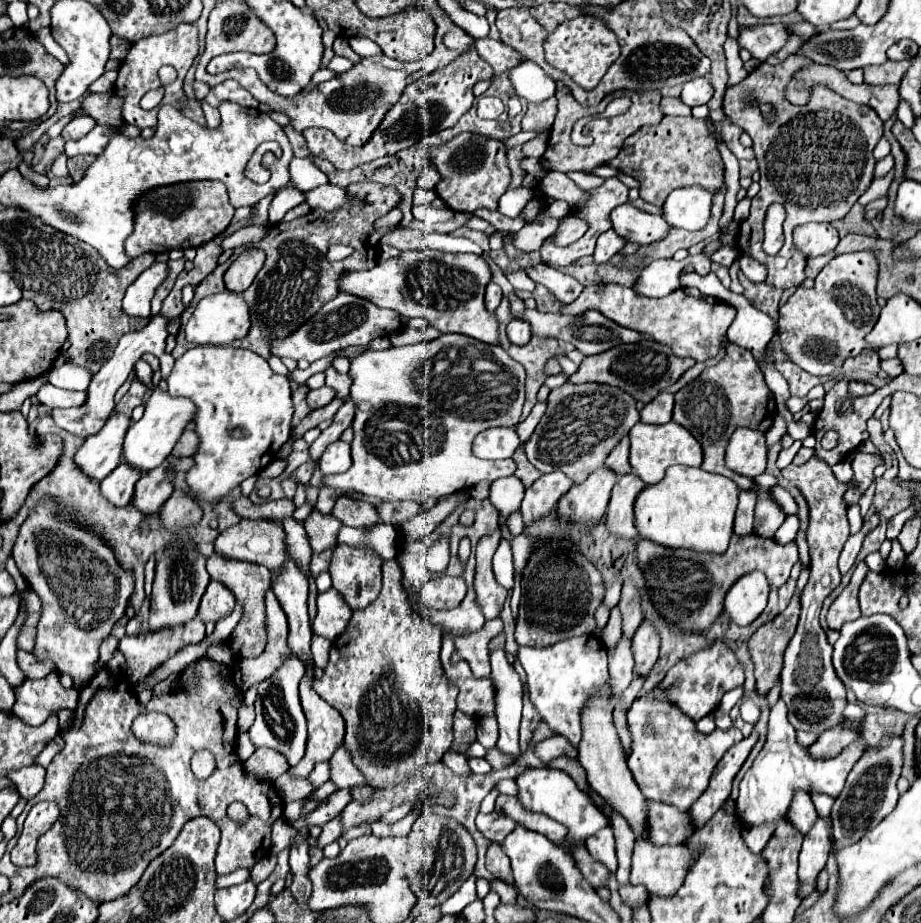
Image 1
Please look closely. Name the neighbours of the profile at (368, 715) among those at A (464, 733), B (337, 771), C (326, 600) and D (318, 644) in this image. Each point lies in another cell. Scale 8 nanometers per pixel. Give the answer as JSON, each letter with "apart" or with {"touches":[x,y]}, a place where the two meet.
{"A":{"touches":[453,729]},"B":{"touches":[355,765]},"C":{"touches":[344,628]},"D":{"touches":[328,654]}}

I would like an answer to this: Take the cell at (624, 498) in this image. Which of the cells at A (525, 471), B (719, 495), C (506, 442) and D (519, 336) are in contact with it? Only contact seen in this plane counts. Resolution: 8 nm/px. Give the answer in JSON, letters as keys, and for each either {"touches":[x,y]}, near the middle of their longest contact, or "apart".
{"A":"apart","B":{"touches":[633,512]},"C":"apart","D":"apart"}

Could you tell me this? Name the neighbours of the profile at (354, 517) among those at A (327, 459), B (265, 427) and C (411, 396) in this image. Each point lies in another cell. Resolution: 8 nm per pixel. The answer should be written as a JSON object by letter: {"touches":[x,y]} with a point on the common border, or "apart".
{"A":"apart","B":"apart","C":{"touches":[335,502]}}

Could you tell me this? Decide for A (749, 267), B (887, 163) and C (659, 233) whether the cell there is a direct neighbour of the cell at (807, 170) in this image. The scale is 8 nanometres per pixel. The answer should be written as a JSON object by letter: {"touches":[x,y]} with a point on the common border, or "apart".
{"A":{"touches":[758,261]},"B":{"touches":[874,169]},"C":"apart"}

